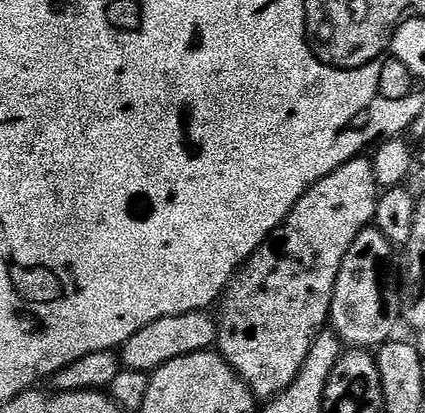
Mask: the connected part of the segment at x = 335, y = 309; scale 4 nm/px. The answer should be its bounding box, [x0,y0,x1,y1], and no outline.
[329,225,400,349]

